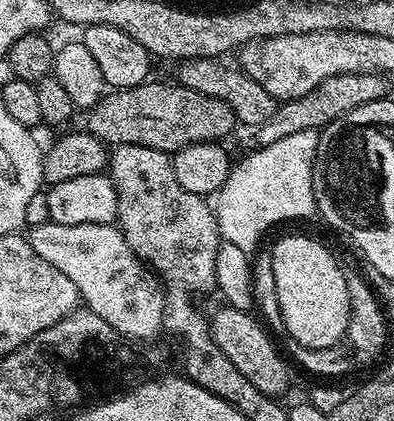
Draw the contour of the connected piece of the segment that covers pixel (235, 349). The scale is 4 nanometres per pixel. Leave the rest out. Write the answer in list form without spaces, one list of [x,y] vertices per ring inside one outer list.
[[[220,305],[213,315],[208,319],[208,328],[212,334],[214,345],[234,361],[234,365],[262,393],[273,397],[280,394],[288,387],[288,367],[280,356],[278,348],[272,344],[273,336],[267,327],[252,311],[239,311],[227,305]]]

